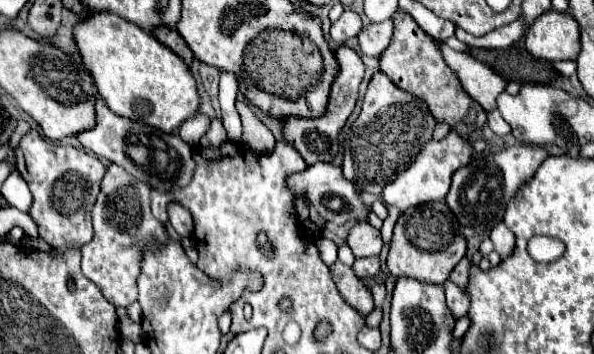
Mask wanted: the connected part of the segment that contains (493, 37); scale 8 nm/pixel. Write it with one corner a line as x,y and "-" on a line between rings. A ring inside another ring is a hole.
518,18
516,22
504,26
504,28
498,28
494,32
490,32
488,36
480,36
480,38
474,38
472,34
468,34
466,30
462,28
456,28
456,38
472,48
508,48
512,46
524,32
524,22
522,18

